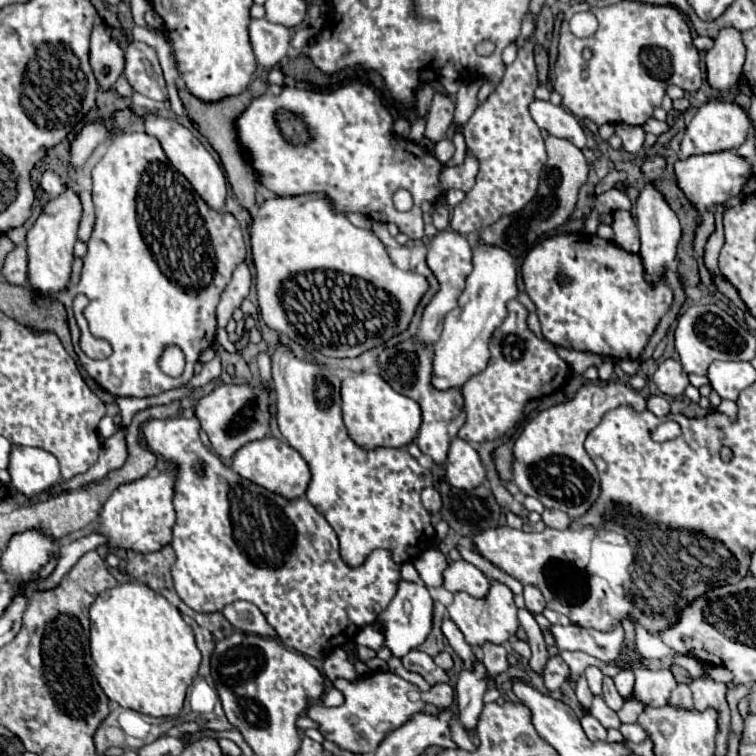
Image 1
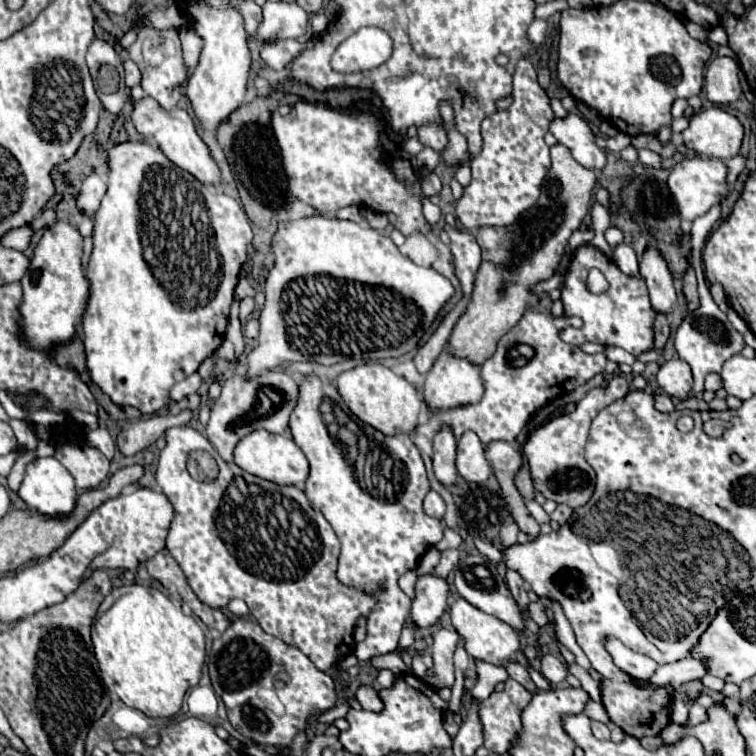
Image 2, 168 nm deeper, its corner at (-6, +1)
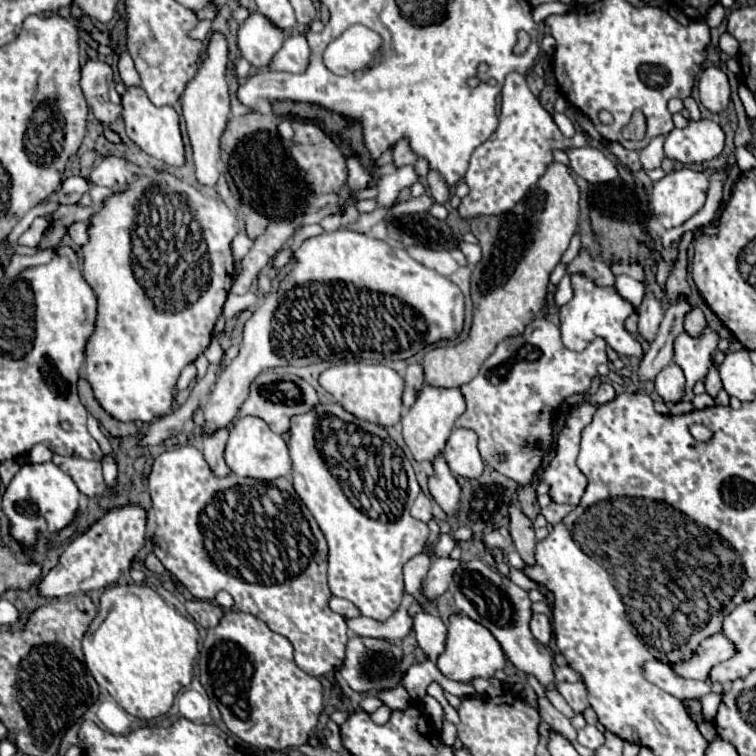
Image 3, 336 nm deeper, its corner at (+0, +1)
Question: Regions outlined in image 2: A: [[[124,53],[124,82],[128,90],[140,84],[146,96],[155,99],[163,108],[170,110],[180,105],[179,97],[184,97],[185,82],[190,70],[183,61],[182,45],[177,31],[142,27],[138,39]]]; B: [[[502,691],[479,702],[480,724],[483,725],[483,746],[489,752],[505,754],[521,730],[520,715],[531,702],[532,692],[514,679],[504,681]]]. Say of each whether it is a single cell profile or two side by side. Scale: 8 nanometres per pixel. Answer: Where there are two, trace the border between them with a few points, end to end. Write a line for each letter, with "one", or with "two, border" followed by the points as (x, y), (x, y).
A: two, border (126, 57), (129, 57), (136, 64), (141, 76), (140, 83)
B: one

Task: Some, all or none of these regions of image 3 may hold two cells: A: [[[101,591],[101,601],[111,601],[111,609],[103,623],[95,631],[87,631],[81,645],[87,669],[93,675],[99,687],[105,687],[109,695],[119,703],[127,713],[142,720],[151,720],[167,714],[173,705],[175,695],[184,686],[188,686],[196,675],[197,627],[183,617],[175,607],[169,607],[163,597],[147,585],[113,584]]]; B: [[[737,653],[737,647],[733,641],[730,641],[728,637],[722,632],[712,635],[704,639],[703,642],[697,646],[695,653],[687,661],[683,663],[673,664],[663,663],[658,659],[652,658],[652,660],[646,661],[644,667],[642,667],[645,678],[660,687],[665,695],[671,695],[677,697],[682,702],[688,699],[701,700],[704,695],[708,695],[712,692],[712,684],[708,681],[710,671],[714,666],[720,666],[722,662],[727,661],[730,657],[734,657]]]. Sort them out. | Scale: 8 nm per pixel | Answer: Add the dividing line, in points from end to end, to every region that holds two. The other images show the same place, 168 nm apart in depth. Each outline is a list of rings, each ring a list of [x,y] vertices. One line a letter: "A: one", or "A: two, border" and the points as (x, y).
A: one
B: two, border (672, 666), (682, 676), (707, 680)

